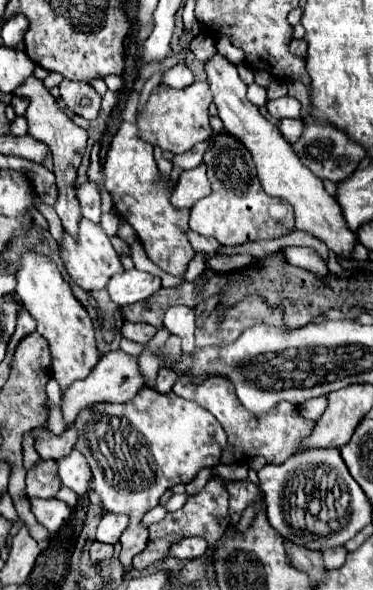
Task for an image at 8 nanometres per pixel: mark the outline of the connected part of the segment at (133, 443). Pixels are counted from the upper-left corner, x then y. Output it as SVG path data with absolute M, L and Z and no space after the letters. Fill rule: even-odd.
M141 387L139 393L125 403L99 403L79 413L73 423L79 429L79 449L87 457L93 473L93 491L101 497L101 505L107 513L123 513L129 517L129 525L121 535L121 563L131 565L131 559L147 545L147 527L141 519L147 511L159 505L163 493L179 483L189 483L201 469L217 465L223 447L227 445L225 431L215 417L193 401L181 399L175 393L159 393L151 387Z

